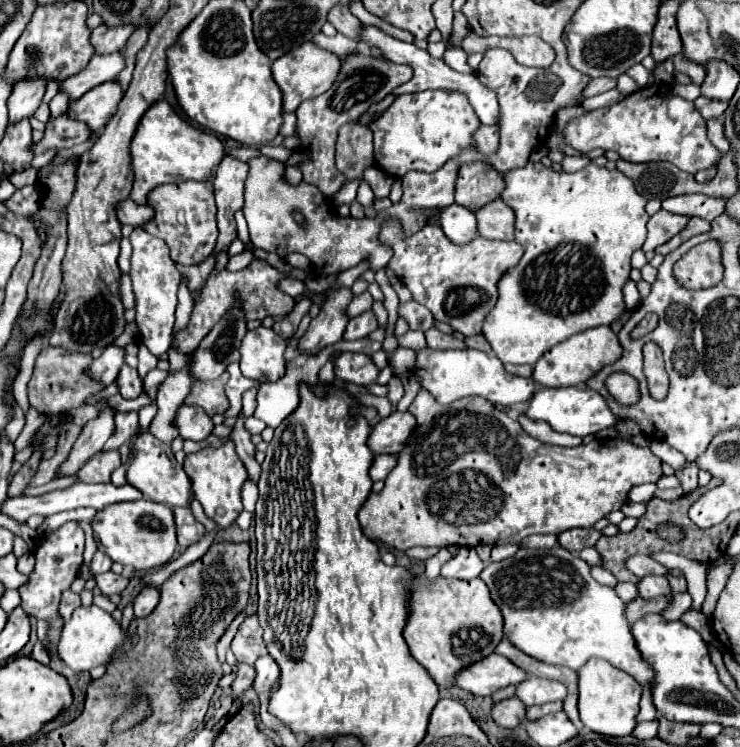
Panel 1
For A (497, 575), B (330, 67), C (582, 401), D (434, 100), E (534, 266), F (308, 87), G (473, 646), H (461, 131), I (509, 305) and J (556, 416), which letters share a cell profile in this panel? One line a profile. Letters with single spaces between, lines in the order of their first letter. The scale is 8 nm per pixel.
A
B F
C J
D H
E I
G

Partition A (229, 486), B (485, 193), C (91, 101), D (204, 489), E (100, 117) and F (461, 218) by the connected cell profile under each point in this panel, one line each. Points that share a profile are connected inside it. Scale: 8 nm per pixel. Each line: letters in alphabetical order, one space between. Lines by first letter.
A D
B
C E
F

